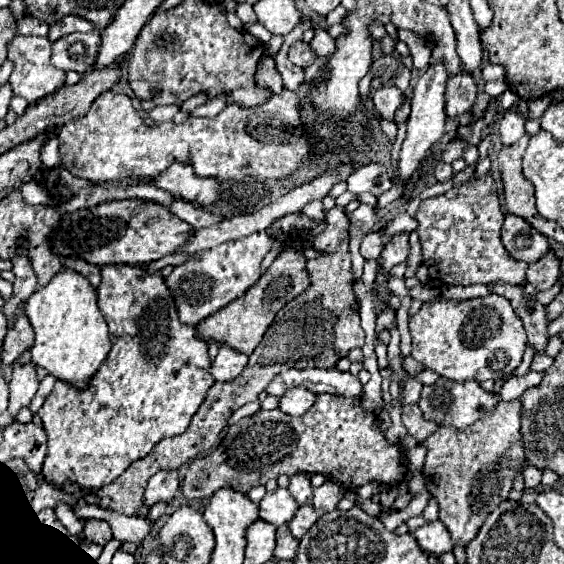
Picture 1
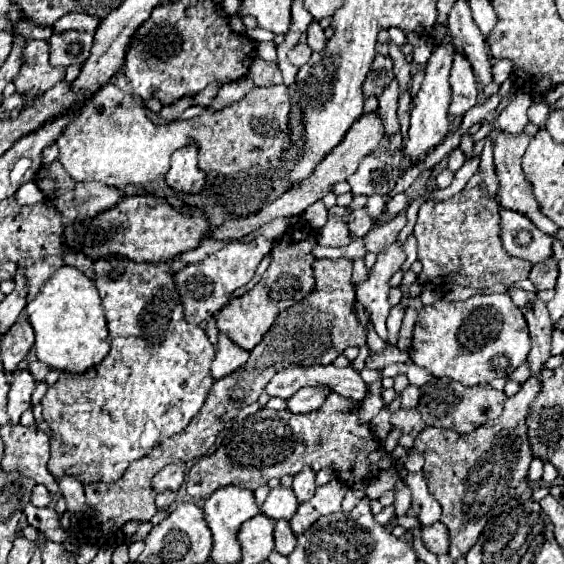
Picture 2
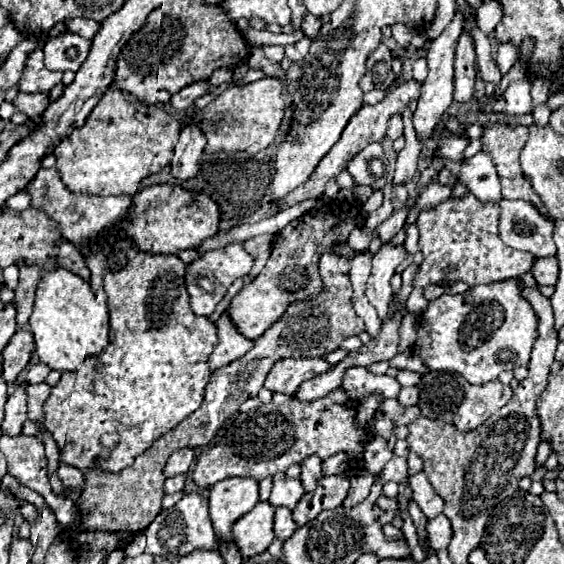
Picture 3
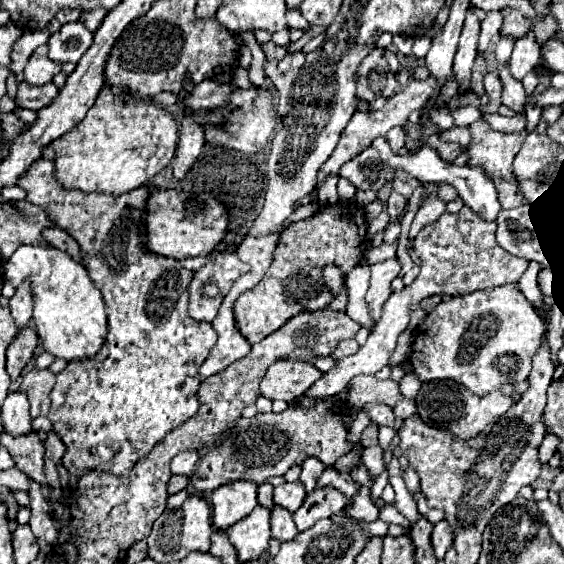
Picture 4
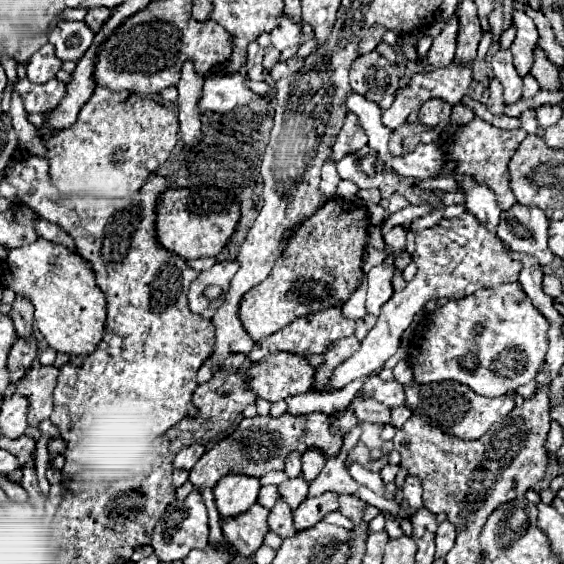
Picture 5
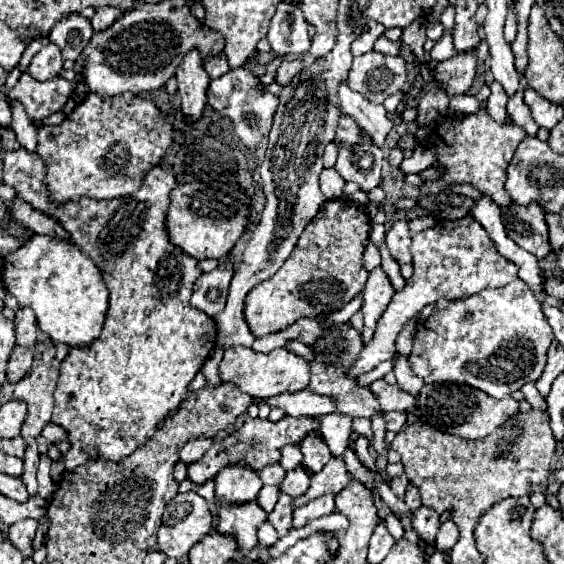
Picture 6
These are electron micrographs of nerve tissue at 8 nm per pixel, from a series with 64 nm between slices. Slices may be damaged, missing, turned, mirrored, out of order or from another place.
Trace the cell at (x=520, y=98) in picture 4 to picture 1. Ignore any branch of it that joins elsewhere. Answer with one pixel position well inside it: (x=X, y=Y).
(x=512, y=126)

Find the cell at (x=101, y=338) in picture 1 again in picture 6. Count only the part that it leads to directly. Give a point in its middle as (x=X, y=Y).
(x=52, y=276)

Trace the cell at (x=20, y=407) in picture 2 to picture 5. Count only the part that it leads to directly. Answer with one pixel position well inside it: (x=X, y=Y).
(x=13, y=422)

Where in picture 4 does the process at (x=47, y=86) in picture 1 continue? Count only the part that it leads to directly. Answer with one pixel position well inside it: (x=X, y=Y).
(x=40, y=71)

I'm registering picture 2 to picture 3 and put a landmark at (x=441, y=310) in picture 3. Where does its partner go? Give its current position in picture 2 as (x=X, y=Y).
(x=439, y=317)

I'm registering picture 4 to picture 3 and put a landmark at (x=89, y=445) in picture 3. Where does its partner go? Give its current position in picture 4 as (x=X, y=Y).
(x=87, y=452)

